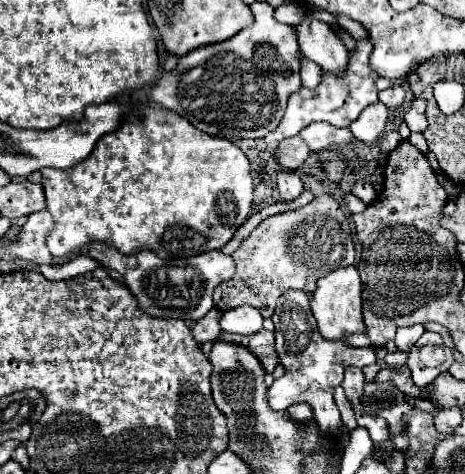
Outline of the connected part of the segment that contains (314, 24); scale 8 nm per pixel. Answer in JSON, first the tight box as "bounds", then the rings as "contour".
{"bounds":[294,16,348,72],"contour":[[[304,16],[294,26],[298,30],[298,44],[306,58],[314,60],[326,72],[340,72],[346,68],[348,50],[336,38],[332,28],[312,16]]]}

